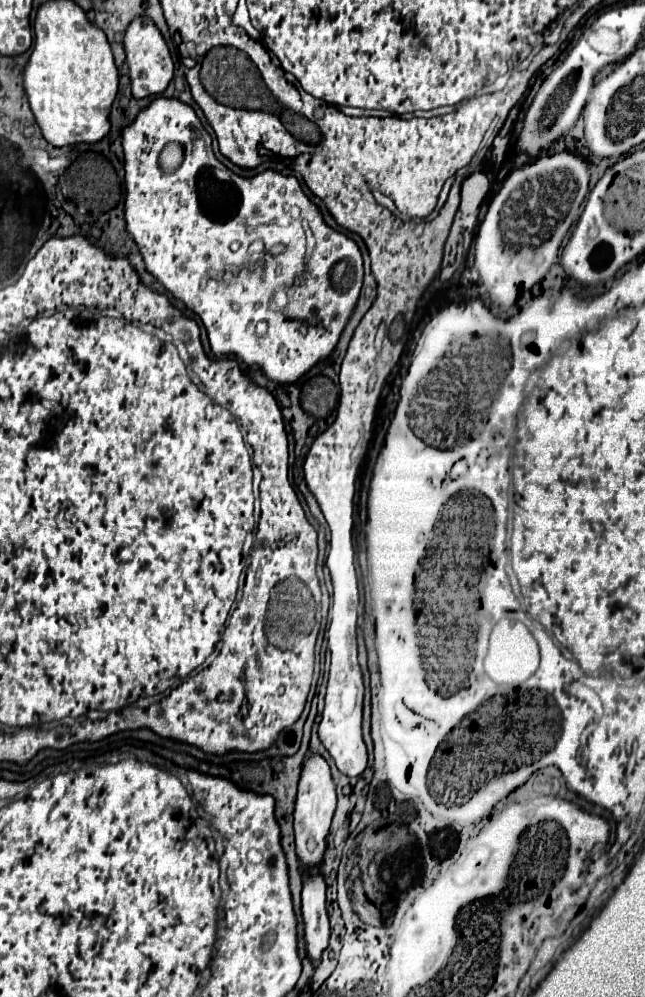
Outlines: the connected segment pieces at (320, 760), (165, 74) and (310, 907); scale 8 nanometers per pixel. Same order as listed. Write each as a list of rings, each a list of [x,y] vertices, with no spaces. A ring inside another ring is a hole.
[[[308,750],[304,756],[304,762],[302,762],[302,774],[300,774],[298,798],[296,798],[296,810],[294,810],[296,852],[304,866],[320,866],[322,864],[326,836],[328,836],[334,808],[336,808],[336,784],[332,780],[330,764],[322,754]]]
[[[142,16],[134,18],[124,34],[124,52],[126,52],[126,62],[130,68],[130,86],[132,86],[134,98],[162,94],[172,80],[174,62],[158,26],[154,26],[154,22],[150,22],[148,18],[142,18]]]
[[[322,872],[318,876],[310,874],[310,880],[304,880],[302,918],[306,934],[306,952],[314,962],[318,962],[330,938],[330,922],[326,912],[326,882]]]

